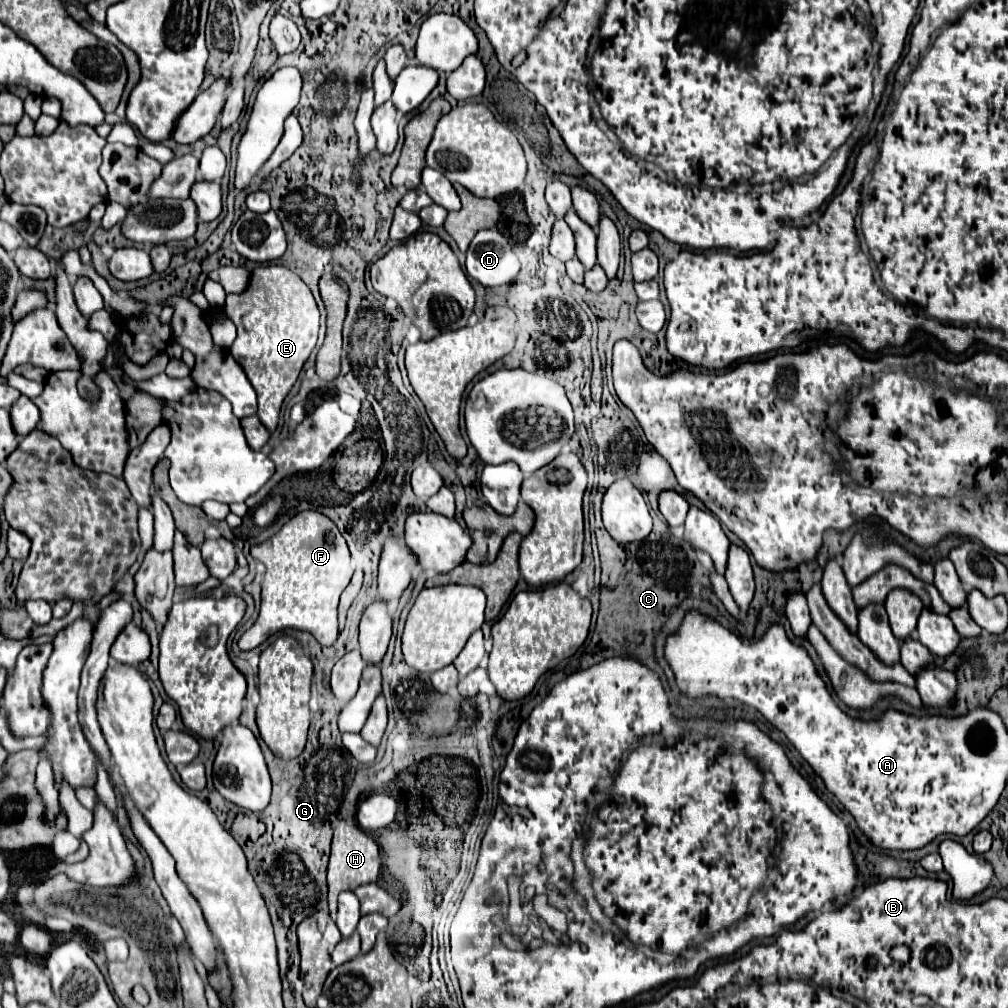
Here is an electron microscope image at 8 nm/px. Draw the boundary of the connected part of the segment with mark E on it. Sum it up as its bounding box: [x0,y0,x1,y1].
[226,264,320,432]

